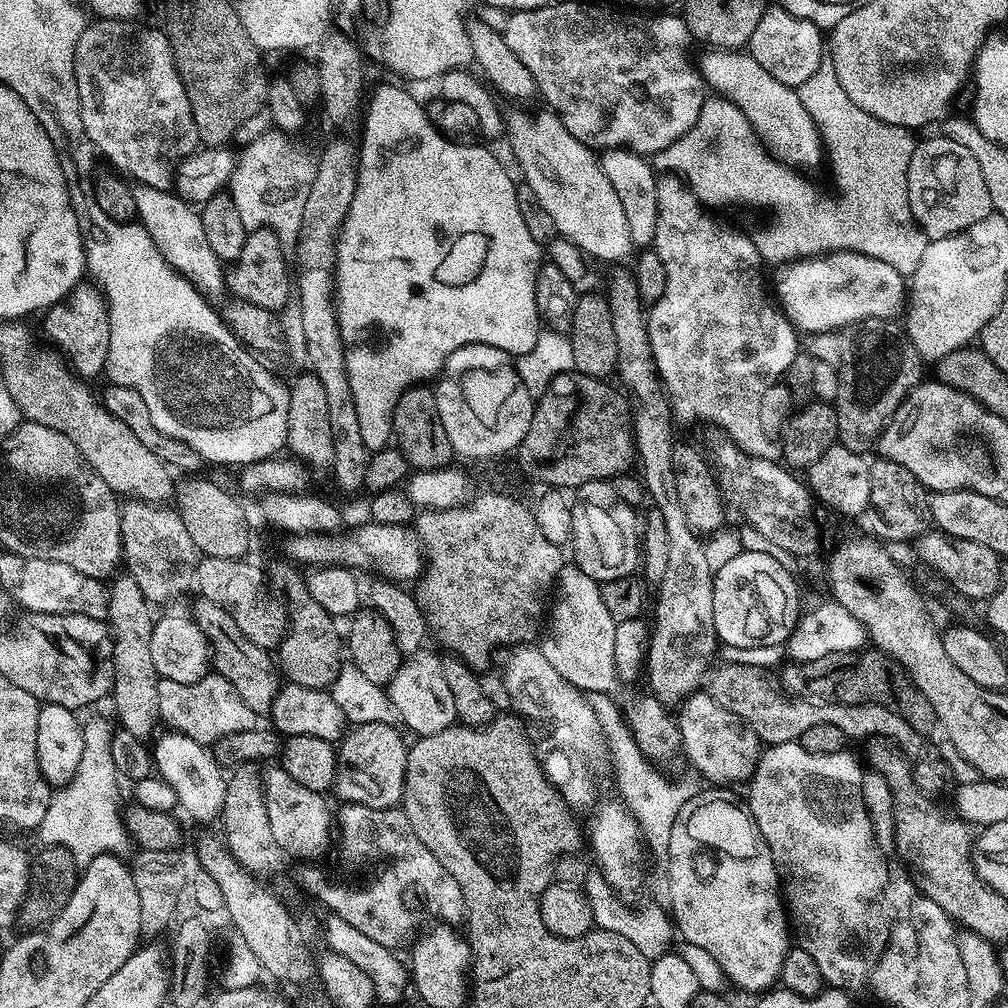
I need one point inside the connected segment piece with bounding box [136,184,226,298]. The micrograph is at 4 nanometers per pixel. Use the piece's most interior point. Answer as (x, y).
(175, 226)

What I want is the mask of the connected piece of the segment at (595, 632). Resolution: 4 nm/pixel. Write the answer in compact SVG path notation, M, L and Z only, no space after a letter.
M565 566L560 571L560 578L554 589L554 603L542 636L544 645L538 650L546 664L552 666L566 683L585 694L615 693L614 690L618 687L614 670L615 629L616 620L610 618L610 610L602 600L598 581L578 567Z

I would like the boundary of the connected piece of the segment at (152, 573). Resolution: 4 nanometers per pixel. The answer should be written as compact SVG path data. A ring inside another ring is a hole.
M141 498L127 499L120 512L122 560L128 574L138 582L144 599L151 605L180 597L195 581L198 553L175 507Z

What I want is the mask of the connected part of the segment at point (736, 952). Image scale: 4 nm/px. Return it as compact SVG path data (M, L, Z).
M708 786L705 792L697 791L689 797L688 801L685 802L678 812L677 820L673 824L673 830L670 835L670 862L666 866L668 879L666 900L672 903L672 906L670 905L670 916L674 921L675 931L679 933L679 935L681 932L681 937L683 937L684 940L694 942L696 946L702 946L702 950L710 950L714 962L718 962L718 966L722 966L724 979L729 985L737 984L744 992L763 994L769 991L780 979L782 962L786 958L790 947L790 921L782 895L780 873L776 870L776 863L772 857L770 846L766 842L766 838L762 836L762 830L758 830L758 822L754 822L751 812L741 803L741 793L739 796L736 792L739 791L733 790L728 786Z

